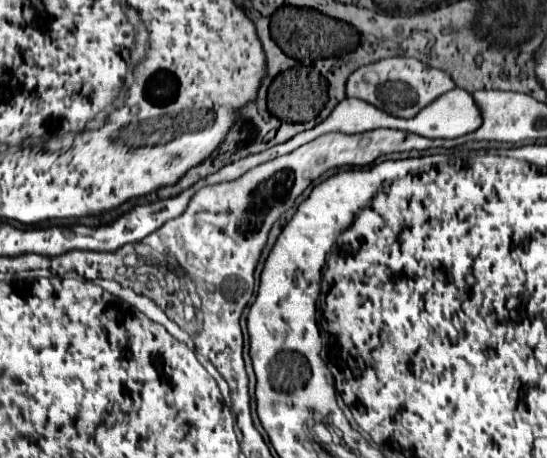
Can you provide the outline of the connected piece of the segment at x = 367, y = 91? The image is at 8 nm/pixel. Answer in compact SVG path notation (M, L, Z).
M388 57L388 59L380 59L376 63L358 67L348 77L346 97L362 99L396 117L414 117L420 109L424 109L436 97L440 97L442 93L446 93L454 87L456 85L448 73L434 69L416 57Z

